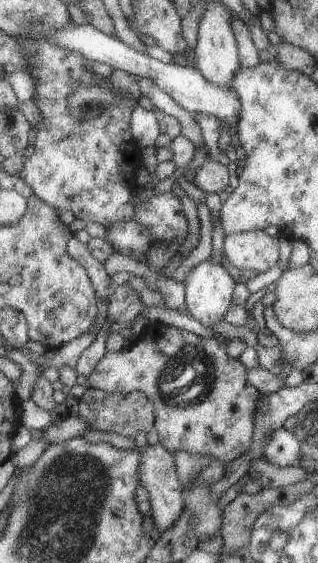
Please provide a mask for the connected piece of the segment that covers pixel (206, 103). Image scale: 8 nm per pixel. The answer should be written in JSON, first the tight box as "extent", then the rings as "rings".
{"extent":[25,22,241,152],"rings":[[[91,22],[82,26],[72,23],[67,28],[62,28],[61,30],[58,30],[56,27],[37,24],[36,26],[29,26],[25,30],[25,36],[29,38],[33,38],[36,34],[49,42],[54,42],[56,45],[80,52],[89,60],[106,63],[111,68],[126,71],[126,73],[130,73],[138,79],[145,78],[146,80],[151,80],[163,93],[169,95],[172,101],[175,101],[182,109],[190,113],[200,112],[202,114],[214,115],[219,121],[222,121],[217,147],[224,152],[229,145],[231,128],[237,124],[241,110],[238,96],[230,88],[223,88],[221,85],[210,83],[205,77],[200,75],[196,68],[177,66],[172,61],[169,64],[165,64],[155,60],[148,54],[135,51],[127,44],[116,39],[116,37],[104,35],[95,26],[95,23]]]}

